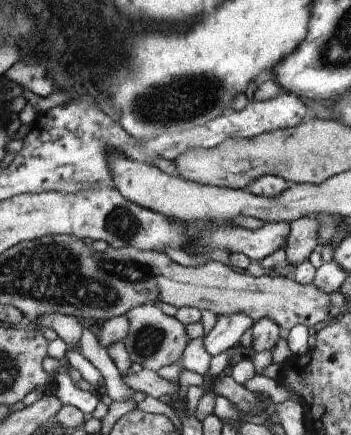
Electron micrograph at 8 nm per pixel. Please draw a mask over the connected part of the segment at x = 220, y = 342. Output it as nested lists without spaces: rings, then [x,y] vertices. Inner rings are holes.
[[[248,314],[218,316],[214,330],[206,336],[206,346],[212,356],[222,354],[242,342],[244,334],[256,326],[256,320]]]

